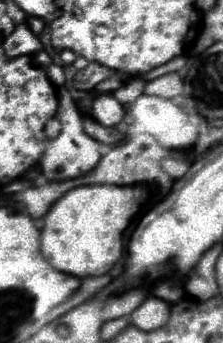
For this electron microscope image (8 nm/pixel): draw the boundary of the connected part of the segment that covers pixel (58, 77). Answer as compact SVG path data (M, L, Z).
M50 63L46 69L48 69L48 77L50 77L50 81L52 81L56 87L64 85L64 71L62 71L62 67L60 67L60 65Z

